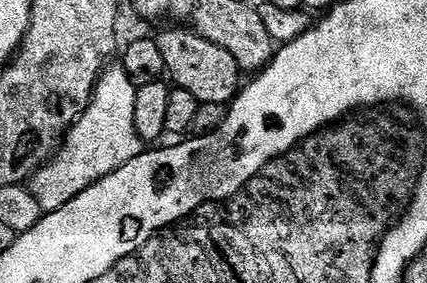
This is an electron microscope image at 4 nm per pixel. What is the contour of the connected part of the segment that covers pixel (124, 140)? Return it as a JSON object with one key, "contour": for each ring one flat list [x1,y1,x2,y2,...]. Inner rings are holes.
{"contour":[[112,63,100,72,89,106,63,137,55,155,29,181,31,193,44,214,65,206,77,198,77,194,113,174,121,166,133,162,133,158,145,150,145,141,137,134,137,126,133,126,133,106,137,106,136,87,129,74,125,74,122,63]]}

